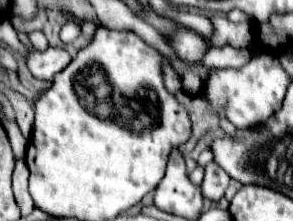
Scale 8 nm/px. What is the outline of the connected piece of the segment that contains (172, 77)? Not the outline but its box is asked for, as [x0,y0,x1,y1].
[165,61,181,95]

